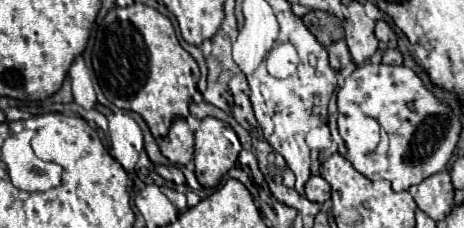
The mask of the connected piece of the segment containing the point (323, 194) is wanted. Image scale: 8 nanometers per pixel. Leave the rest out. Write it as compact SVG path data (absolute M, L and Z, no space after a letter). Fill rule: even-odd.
M309 177L305 185L305 197L315 203L325 203L331 197L331 187L323 177Z

